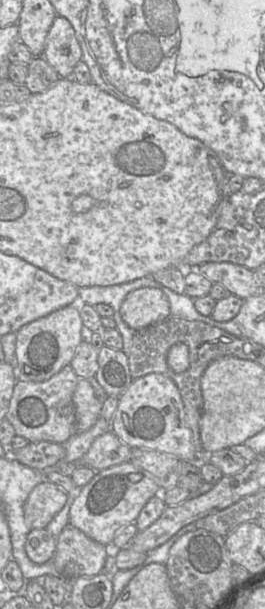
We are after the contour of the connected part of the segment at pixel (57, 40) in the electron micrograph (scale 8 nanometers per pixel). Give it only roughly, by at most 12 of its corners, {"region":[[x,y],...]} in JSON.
{"region":[[56,16],[42,57],[72,78],[82,50],[71,23]]}

